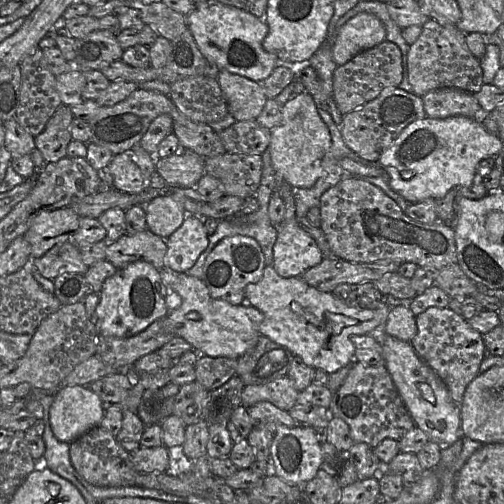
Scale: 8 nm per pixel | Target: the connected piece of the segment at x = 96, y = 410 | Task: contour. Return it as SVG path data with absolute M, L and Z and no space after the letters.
M88 386L62 387L50 407L50 426L58 440L71 443L98 427L104 411L100 398Z

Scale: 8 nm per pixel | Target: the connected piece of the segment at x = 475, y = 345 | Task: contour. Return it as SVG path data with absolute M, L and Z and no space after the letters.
M430 307L416 316L417 334L410 344L419 357L431 367L446 384L453 403L460 405L470 382L480 374L480 365L486 357L483 335L448 307Z

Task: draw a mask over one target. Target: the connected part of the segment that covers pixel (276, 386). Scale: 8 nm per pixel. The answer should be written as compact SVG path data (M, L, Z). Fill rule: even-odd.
M284 376L266 384L245 385L242 392L242 405L247 408L266 401L288 411L297 403L298 396L299 391L293 381L288 376Z

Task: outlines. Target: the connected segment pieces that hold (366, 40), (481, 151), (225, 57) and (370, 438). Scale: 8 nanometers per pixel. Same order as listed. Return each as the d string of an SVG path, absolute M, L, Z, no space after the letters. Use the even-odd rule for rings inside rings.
M359 13L343 24L332 44L332 57L339 66L358 53L386 40L383 23L373 14Z
M465 116L444 119L425 117L406 126L392 145L381 154L378 164L385 169L389 186L409 203L416 203L426 199L443 198L448 191L457 186L471 186L480 161L495 157L502 148L503 140L498 135L489 133L474 118Z
M198 2L186 16L187 27L202 54L219 69L262 82L280 65L276 55L263 47L268 33L266 22L246 9L227 6L218 2Z
M354 362L344 383L333 392L328 409L348 424L354 442L366 443L372 449L384 439L398 442L416 426L385 365Z

